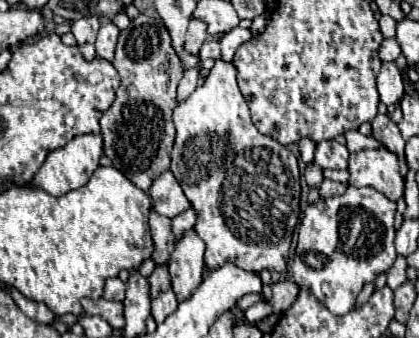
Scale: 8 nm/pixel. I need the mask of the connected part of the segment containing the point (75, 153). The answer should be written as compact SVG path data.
M84 134L84 136L72 138L64 148L58 148L48 154L46 162L42 164L42 168L34 176L32 186L38 186L52 196L62 196L70 190L82 188L90 180L90 174L100 166L102 146L104 146L104 142L102 142L100 134Z

